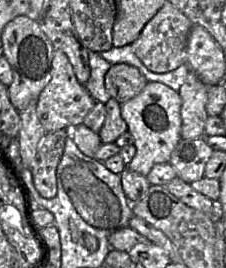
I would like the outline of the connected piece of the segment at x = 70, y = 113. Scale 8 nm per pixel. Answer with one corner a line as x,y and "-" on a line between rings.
55,50
49,81
40,93
36,104
37,115
45,131
55,132
83,124
84,118
95,103
85,86
78,81
66,54
61,50

